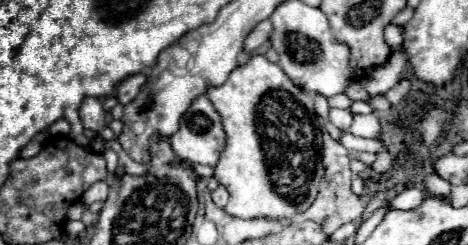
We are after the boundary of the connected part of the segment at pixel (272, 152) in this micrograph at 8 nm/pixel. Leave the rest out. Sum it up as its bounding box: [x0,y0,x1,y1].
[206,54,324,218]

